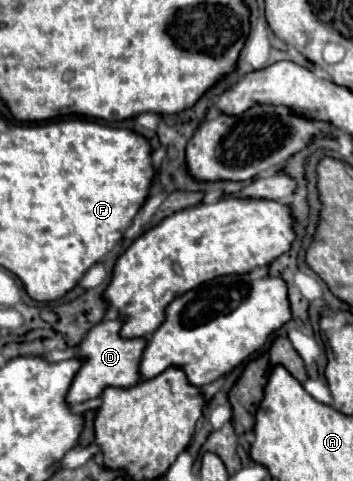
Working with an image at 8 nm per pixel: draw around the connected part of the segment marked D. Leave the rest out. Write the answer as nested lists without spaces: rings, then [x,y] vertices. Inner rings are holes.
[[[111,320],[111,322],[101,322],[95,324],[87,336],[79,342],[77,346],[77,358],[83,362],[79,372],[73,378],[73,384],[67,392],[67,404],[75,406],[79,402],[97,398],[107,386],[115,386],[115,388],[131,388],[135,386],[141,376],[139,376],[139,358],[143,354],[145,348],[145,340],[143,338],[133,338],[133,340],[123,340],[119,336],[121,330],[121,320]]]

